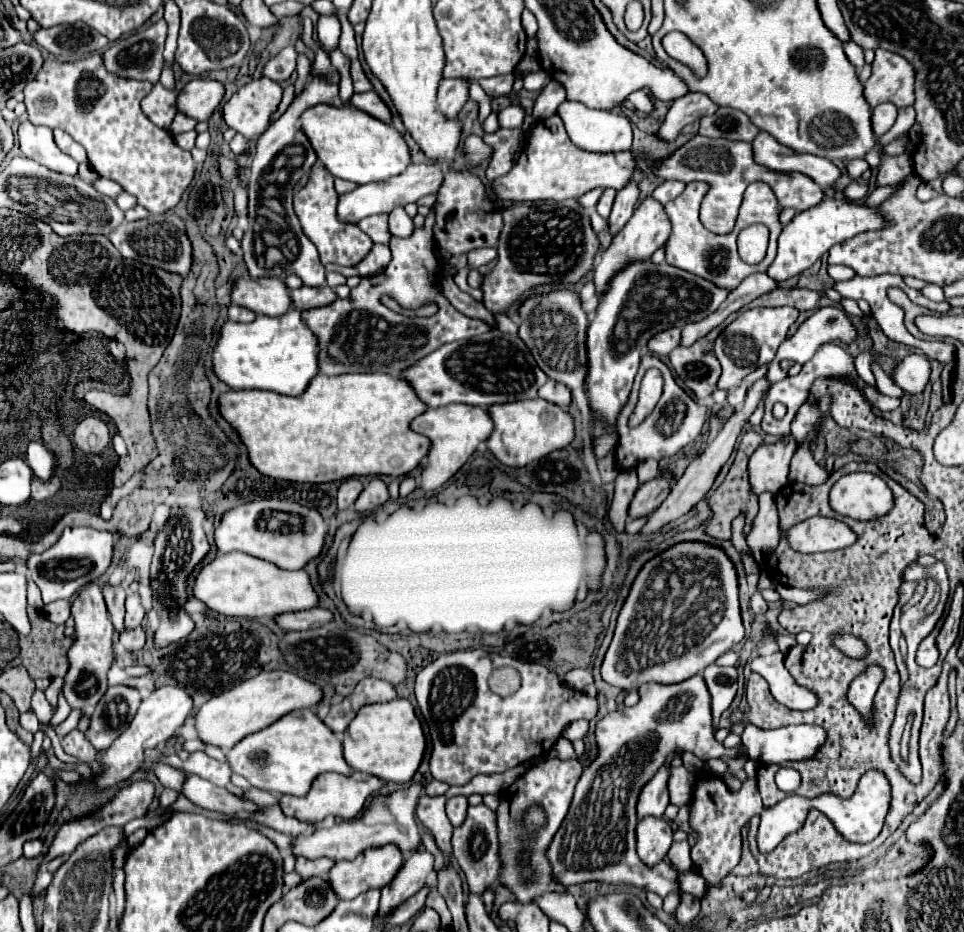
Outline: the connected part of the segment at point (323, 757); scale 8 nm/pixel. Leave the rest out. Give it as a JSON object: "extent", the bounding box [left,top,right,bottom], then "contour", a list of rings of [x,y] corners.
{"extent":[226,708,350,796],"contour":[[[310,708],[294,710],[264,730],[246,736],[238,746],[226,752],[226,760],[230,770],[244,776],[254,788],[292,796],[304,796],[310,790],[312,780],[322,772],[350,774],[340,740]]]}

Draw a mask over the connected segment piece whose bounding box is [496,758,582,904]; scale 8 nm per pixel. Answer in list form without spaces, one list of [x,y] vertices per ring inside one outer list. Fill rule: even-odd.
[[[546,758],[542,762],[538,762],[536,766],[532,766],[524,776],[520,776],[506,792],[500,794],[500,806],[496,810],[496,824],[498,824],[498,844],[500,844],[500,886],[508,888],[514,896],[516,896],[516,902],[520,904],[534,904],[536,898],[540,894],[546,894],[546,892],[558,892],[558,894],[564,894],[566,892],[566,886],[558,884],[552,876],[552,866],[550,866],[550,860],[546,856],[546,850],[556,834],[556,830],[560,828],[566,812],[568,812],[568,806],[570,806],[570,800],[572,800],[572,792],[574,792],[574,786],[578,782],[582,774],[582,764],[578,760],[558,760],[558,758]],[[530,804],[542,804],[546,814],[548,814],[548,822],[546,822],[546,828],[542,828],[542,832],[538,832],[536,840],[532,842],[530,850],[532,850],[532,866],[536,870],[536,880],[534,884],[522,884],[518,880],[518,870],[516,870],[516,860],[520,856],[520,852],[524,850],[524,842],[520,838],[522,834],[522,828],[520,828],[520,816],[524,812],[524,808],[528,808]]]

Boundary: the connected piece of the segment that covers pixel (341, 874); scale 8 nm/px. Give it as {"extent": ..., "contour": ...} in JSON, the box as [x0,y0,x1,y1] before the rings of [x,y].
{"extent":[328,844,404,900],"contour":[[[394,844],[370,848],[362,854],[358,854],[354,860],[334,862],[332,870],[328,872],[328,884],[334,890],[334,894],[338,896],[338,900],[352,900],[370,888],[384,888],[394,878],[394,874],[402,866],[402,862],[404,862],[404,856]]]}

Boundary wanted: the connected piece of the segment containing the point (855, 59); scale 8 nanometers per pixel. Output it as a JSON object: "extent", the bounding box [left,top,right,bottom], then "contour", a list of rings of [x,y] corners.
{"extent":[844,40,864,70],"contour":[[[854,40],[844,42],[844,52],[846,52],[848,60],[850,60],[858,70],[864,66],[864,50],[862,50]]]}

